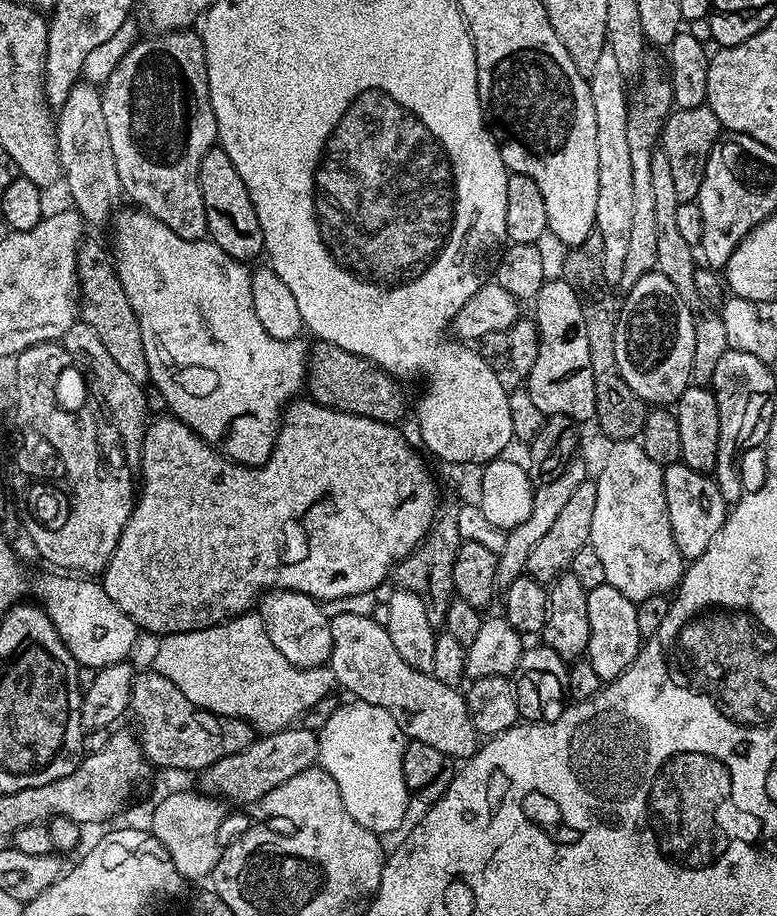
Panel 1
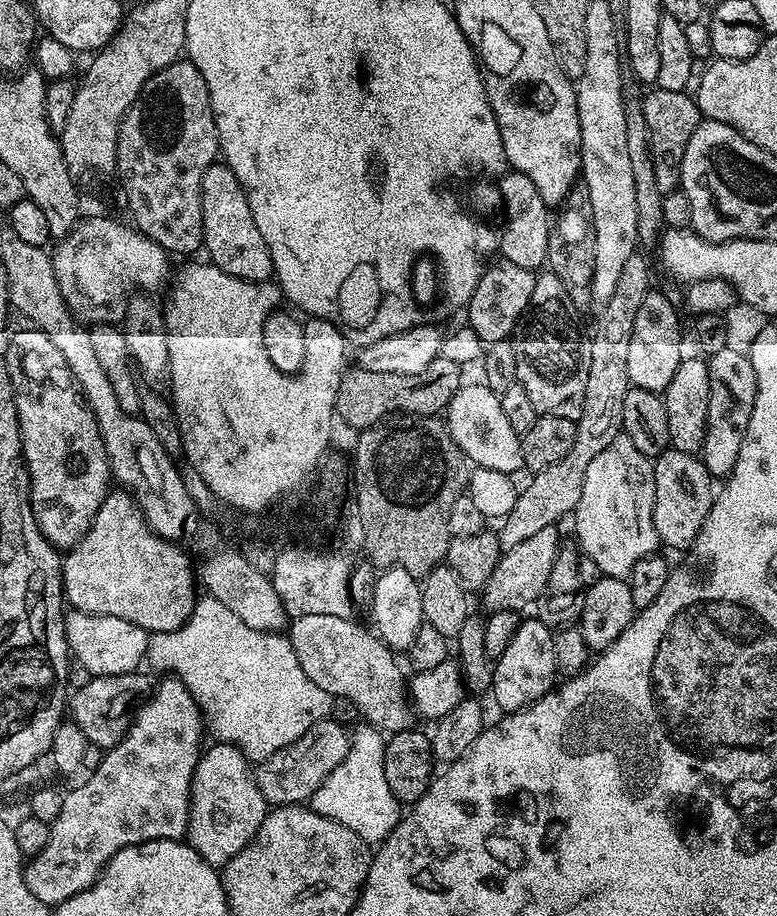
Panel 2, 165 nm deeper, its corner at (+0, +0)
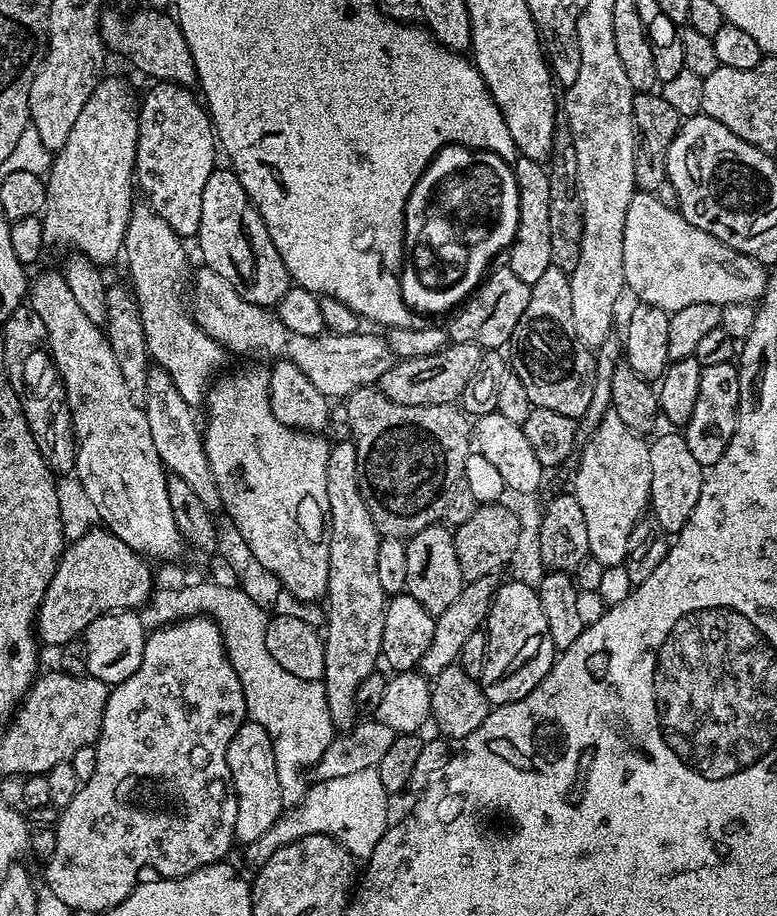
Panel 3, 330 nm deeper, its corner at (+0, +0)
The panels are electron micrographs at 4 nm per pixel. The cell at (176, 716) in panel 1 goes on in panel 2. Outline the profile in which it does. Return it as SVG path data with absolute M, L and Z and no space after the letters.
M137 670L113 676L94 676L85 687L71 693L66 704L71 723L77 724L82 734L86 734L89 744L97 744L107 750L113 748L128 733L138 701L150 692L148 680L142 673L143 671Z

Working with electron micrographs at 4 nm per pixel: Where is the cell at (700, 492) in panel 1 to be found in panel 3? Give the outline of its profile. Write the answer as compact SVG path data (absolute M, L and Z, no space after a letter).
M668 430L665 436L654 439L648 445L650 454L650 516L656 519L661 533L675 534L686 526L690 518L690 510L698 503L698 494L702 494L702 486L706 475L698 458L690 454L690 446L686 446L683 435L676 430Z

